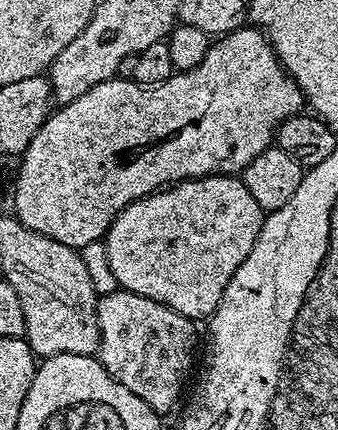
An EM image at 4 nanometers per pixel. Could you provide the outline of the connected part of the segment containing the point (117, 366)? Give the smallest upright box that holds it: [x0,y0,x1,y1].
[97,290,198,414]

